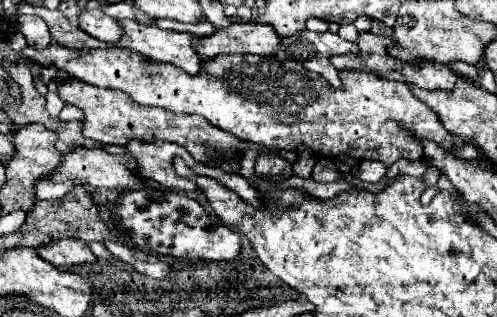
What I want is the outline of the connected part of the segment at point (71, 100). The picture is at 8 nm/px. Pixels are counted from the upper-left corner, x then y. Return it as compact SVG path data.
M70 78L70 80L58 80L58 94L64 104L72 104L84 112L84 132L82 134L102 144L124 146L132 138L146 140L146 142L164 140L164 142L174 142L174 144L184 146L194 156L194 160L206 162L206 164L212 164L212 162L208 162L204 154L204 144L216 150L238 152L240 140L232 134L224 134L224 130L216 130L216 126L210 126L206 118L190 116L190 114L174 114L170 110L162 110L156 106L140 106L122 90L96 88L96 86L76 82L74 78Z

